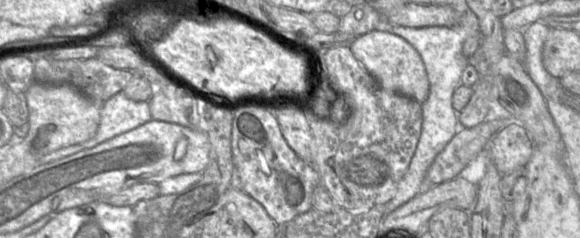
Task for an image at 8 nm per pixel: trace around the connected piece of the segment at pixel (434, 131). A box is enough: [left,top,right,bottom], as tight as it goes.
[383,19,470,216]

